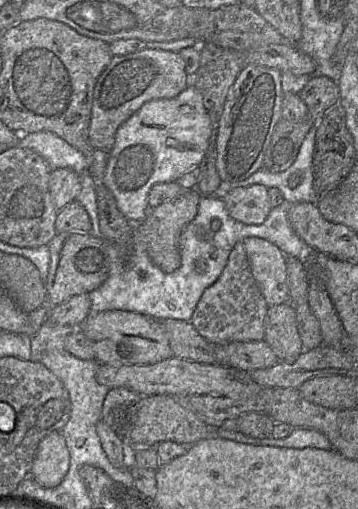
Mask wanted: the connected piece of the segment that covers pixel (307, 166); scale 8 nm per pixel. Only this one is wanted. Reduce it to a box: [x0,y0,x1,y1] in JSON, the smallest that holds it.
[75,125,317,321]

